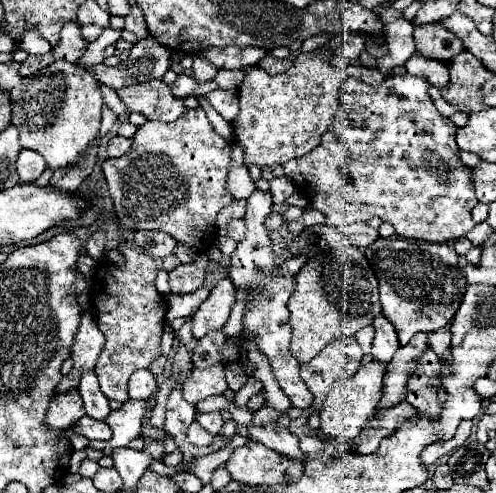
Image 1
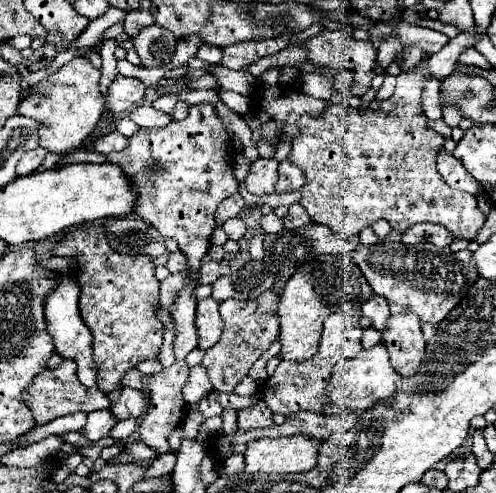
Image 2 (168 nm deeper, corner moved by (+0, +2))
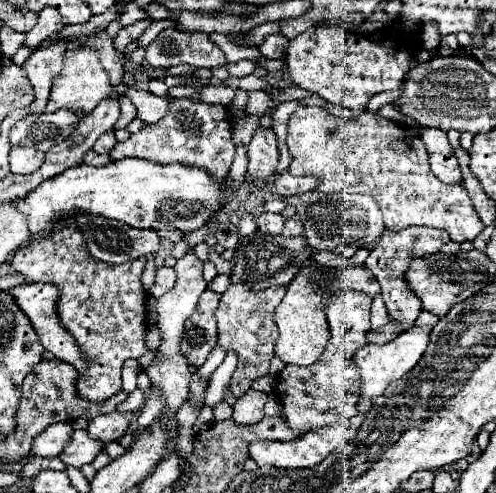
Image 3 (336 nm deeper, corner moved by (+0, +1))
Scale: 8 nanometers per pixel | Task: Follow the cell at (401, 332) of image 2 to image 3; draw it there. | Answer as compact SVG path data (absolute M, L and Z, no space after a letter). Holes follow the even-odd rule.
M411 226L411 228L399 230L399 232L389 232L389 230L383 232L383 236L379 238L377 246L369 252L363 266L369 268L375 274L377 282L381 284L381 296L383 296L385 306L391 316L389 322L399 322L403 326L415 324L415 320L421 312L421 302L415 294L411 294L405 272L409 270L413 258L419 258L423 254L433 254L447 242L449 242L449 234L445 230L435 230L435 228L425 228L425 226Z

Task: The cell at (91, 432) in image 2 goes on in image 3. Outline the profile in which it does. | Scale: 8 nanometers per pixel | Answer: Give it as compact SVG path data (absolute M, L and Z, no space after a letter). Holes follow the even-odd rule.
M75 430L69 444L59 454L59 460L65 466L81 468L83 464L91 464L99 452L101 452L101 444L97 440L91 440L85 430Z

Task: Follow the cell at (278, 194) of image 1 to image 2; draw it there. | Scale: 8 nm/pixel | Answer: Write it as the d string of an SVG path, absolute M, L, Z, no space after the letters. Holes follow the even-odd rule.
M281 161L279 163L279 181L275 187L275 193L289 193L289 191L297 191L301 189L305 183L303 171L295 165L291 165L289 161Z

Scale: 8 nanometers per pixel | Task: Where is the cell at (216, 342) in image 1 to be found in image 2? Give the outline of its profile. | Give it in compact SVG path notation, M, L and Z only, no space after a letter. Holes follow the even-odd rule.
M265 291L257 299L249 299L249 301L239 301L239 299L221 301L219 313L221 313L223 325L225 325L221 339L219 339L219 343L215 343L211 349L205 351L205 357L201 361L201 365L207 369L209 379L217 391L231 393L233 387L247 375L247 371L259 359L259 355L279 335L279 321L275 317L277 303L279 303L279 299L271 291Z

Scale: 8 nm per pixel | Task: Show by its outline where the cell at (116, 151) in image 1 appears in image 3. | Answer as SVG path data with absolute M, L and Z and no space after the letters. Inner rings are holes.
M109 130L107 134L101 134L99 136L99 140L95 142L95 146L93 146L93 150L97 152L97 154L109 154L111 150L113 150L113 146L117 144L117 140L115 140L115 134Z

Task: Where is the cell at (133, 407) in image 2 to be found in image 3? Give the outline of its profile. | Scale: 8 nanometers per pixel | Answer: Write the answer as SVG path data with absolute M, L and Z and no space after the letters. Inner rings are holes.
M121 412L101 414L89 422L87 432L91 434L91 438L99 440L101 444L109 444L109 442L119 440L125 434L129 420L131 420L131 412L127 412L127 414L121 414Z

